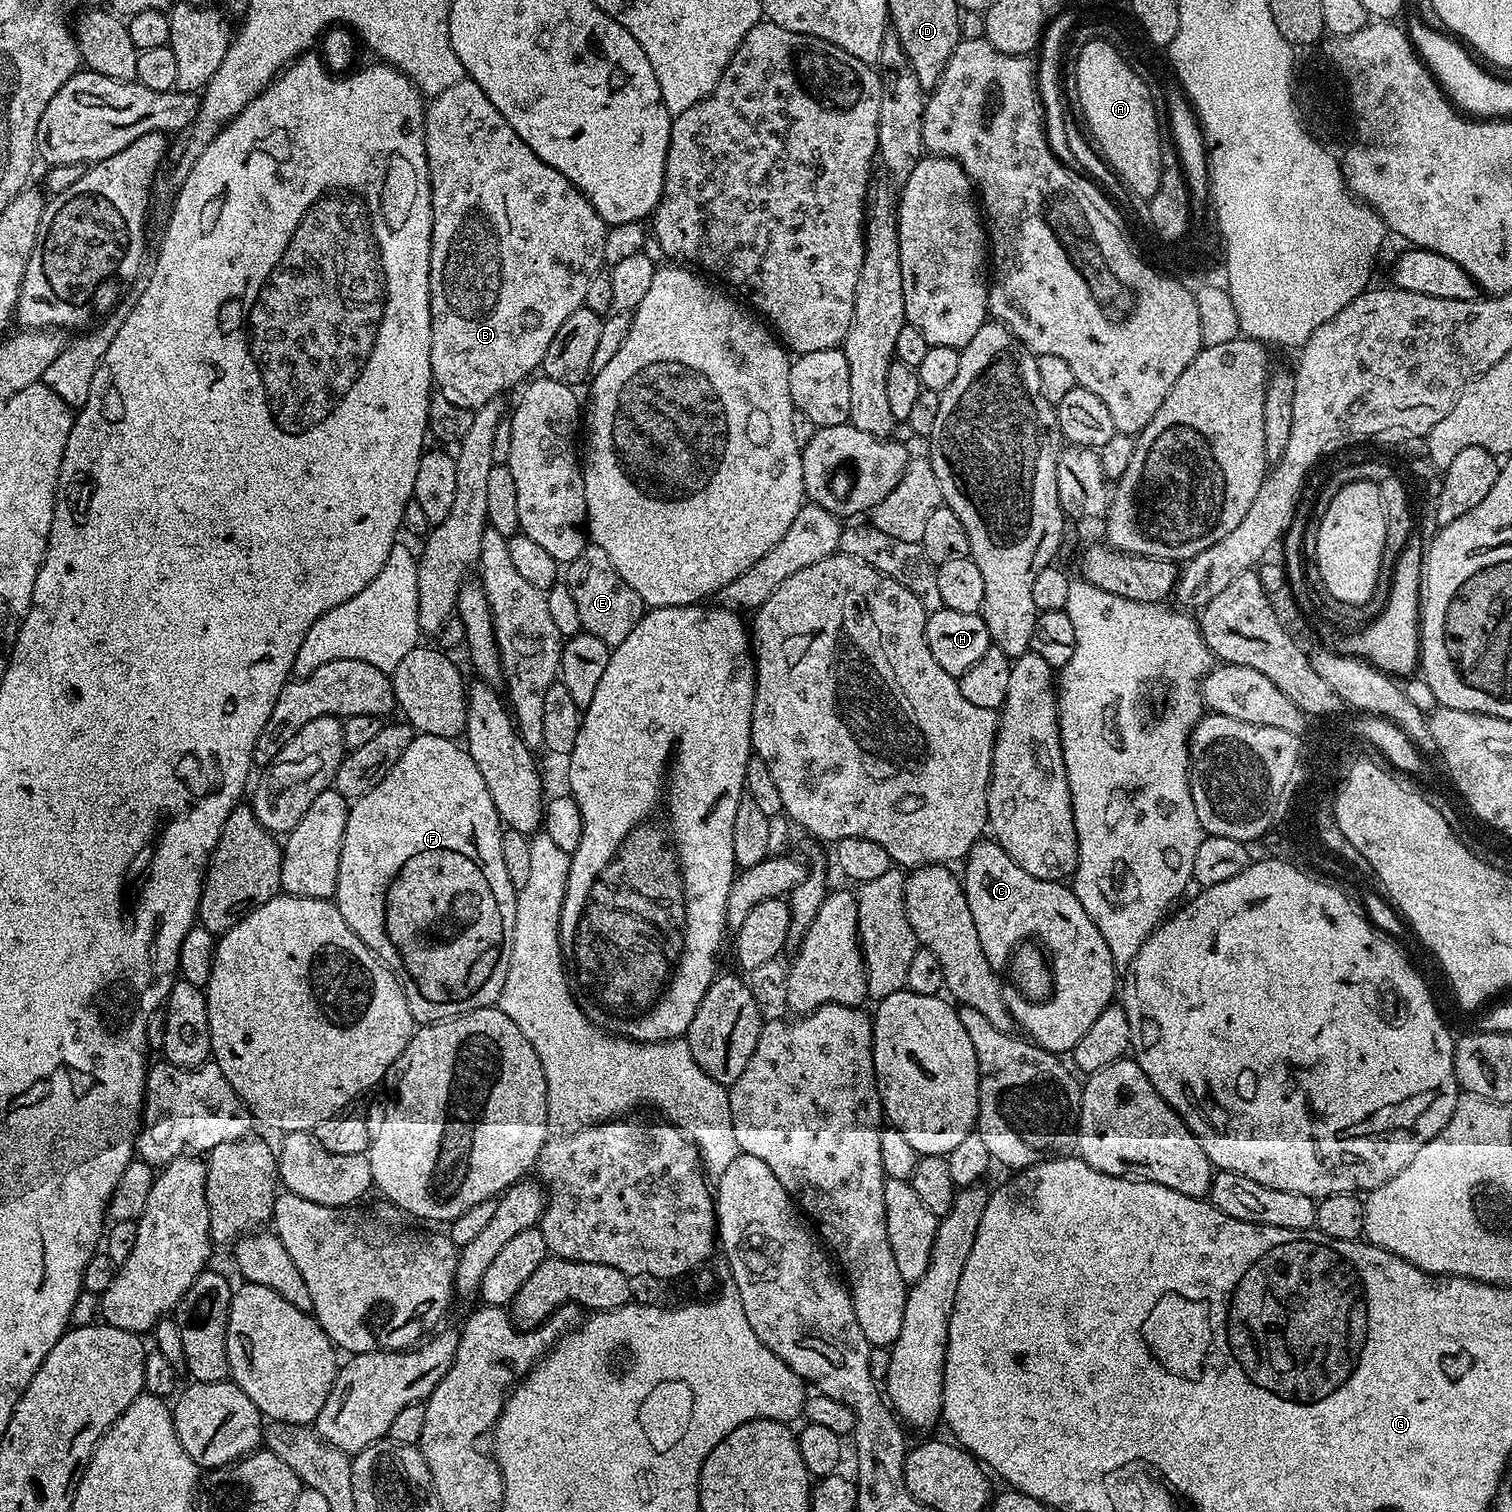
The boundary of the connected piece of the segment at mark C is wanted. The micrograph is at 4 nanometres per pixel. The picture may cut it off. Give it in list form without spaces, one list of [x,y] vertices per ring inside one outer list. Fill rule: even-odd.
[[[981,838],[964,857],[962,867],[970,918],[974,918],[974,930],[978,930],[986,962],[994,969],[1003,969],[1017,944],[1029,937],[1039,941],[1050,957],[1052,994],[1046,1002],[1013,999],[1010,1011],[1015,1027],[1021,1028],[1019,1031],[1038,1048],[1057,1054],[1071,1053],[1118,992],[1118,965],[1110,954],[1110,946],[1106,946],[1106,938],[1102,938],[1090,914],[1082,910],[1082,902],[1078,902],[1067,883],[1039,880],[1026,874],[995,839]]]

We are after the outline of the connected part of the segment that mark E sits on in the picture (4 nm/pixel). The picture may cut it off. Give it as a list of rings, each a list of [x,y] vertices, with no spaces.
[[[588,543],[582,554],[578,554],[578,558],[567,565],[566,576],[567,572],[566,583],[570,594],[574,596],[575,605],[578,606],[583,631],[594,634],[594,638],[602,638],[602,642],[609,646],[621,644],[626,634],[634,630],[634,626],[645,614],[646,606],[642,598],[634,594],[622,574],[614,570],[614,562],[610,562],[606,550],[602,550],[602,546],[597,544]]]

